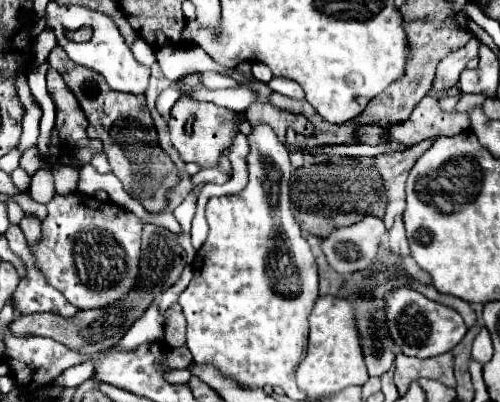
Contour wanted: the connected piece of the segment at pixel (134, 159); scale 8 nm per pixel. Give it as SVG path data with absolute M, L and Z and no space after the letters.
M60 47L52 49L48 61L50 67L62 73L66 85L76 95L80 107L84 109L90 121L88 129L92 129L94 139L100 139L104 143L112 173L122 181L126 193L140 201L148 213L162 213L170 201L170 191L178 183L178 169L158 143L158 133L152 115L146 107L146 95L120 93L110 89L102 75L74 63Z

